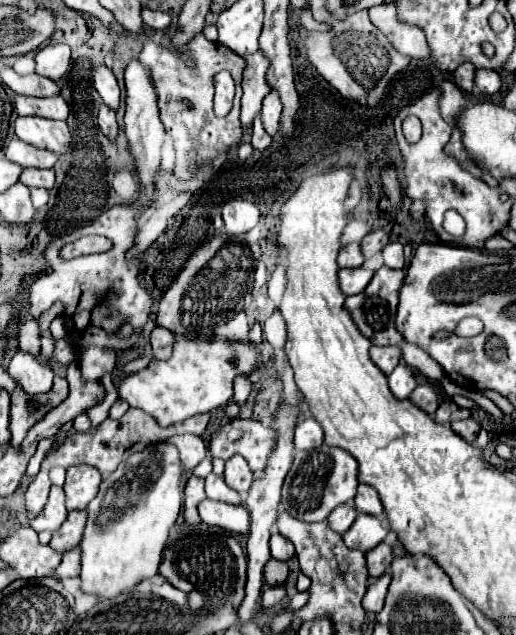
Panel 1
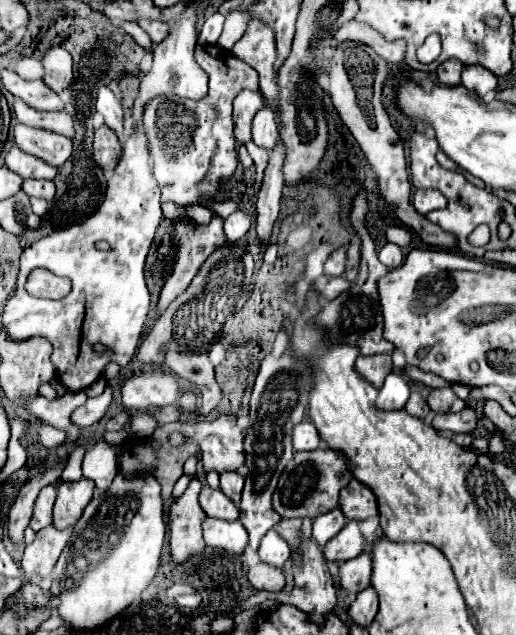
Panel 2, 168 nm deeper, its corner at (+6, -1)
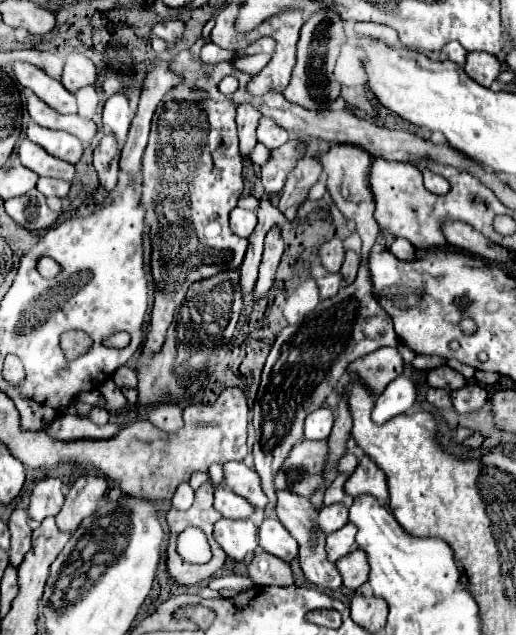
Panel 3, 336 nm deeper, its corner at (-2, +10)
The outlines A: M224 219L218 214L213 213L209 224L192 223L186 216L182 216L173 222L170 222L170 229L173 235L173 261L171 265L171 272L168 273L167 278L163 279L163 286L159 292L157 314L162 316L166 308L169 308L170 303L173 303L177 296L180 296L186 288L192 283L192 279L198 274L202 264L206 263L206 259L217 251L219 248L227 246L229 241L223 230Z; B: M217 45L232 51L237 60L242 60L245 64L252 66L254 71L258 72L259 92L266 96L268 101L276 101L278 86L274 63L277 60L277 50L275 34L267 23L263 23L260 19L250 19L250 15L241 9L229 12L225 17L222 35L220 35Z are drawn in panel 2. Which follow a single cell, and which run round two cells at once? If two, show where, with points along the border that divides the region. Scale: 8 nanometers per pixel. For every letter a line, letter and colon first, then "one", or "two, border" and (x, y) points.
A: one
B: two, border (250, 19), (246, 24), (246, 29), (233, 44), (231, 50)

